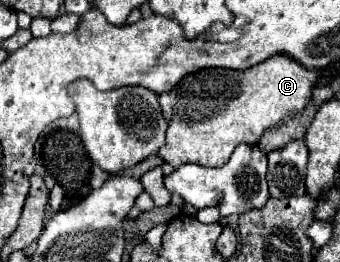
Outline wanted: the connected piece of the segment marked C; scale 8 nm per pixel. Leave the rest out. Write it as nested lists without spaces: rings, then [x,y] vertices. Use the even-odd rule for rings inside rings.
[[[272,56],[262,64],[256,64],[248,70],[226,70],[226,68],[206,68],[196,74],[180,80],[172,92],[160,94],[160,106],[168,120],[166,144],[160,148],[160,158],[174,168],[182,164],[200,164],[200,166],[220,166],[224,164],[234,148],[240,142],[256,144],[260,136],[272,128],[282,124],[292,112],[300,112],[310,102],[310,92],[316,82],[314,70],[304,70],[298,62],[288,56]]]

